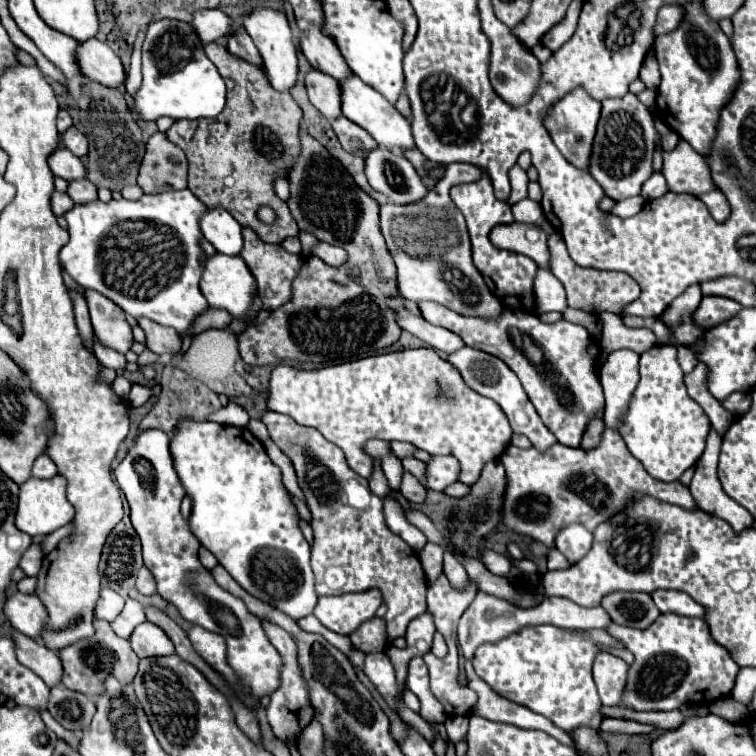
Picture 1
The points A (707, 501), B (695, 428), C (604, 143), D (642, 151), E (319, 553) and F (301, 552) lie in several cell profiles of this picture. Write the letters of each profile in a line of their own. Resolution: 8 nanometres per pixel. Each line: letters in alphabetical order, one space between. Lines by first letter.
A
B
C D
E
F

